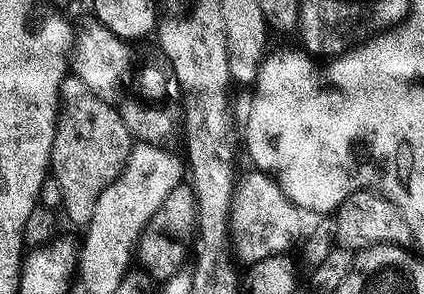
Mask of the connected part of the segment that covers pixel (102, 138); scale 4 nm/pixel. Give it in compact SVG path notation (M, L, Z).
M80 91L74 97L66 96L59 109L53 156L51 158L51 177L61 188L61 205L73 225L88 226L91 215L95 215L95 203L99 203L99 195L125 170L129 162L135 140L124 126L120 112L110 102L99 99L94 93Z

